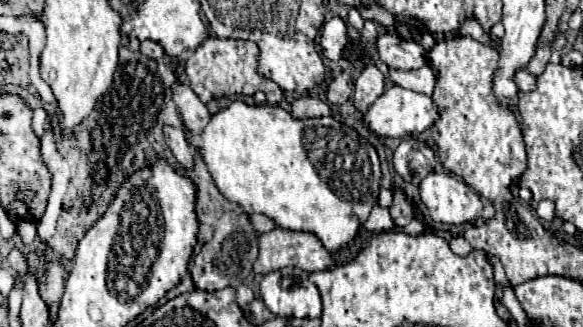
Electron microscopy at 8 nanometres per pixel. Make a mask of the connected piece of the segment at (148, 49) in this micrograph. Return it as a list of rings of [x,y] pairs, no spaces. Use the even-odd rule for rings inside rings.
[[[143,40],[139,52],[145,54],[145,56],[149,56],[149,58],[153,58],[153,60],[159,60],[159,58],[165,56],[165,50],[161,48],[161,44],[157,44],[153,40]]]

